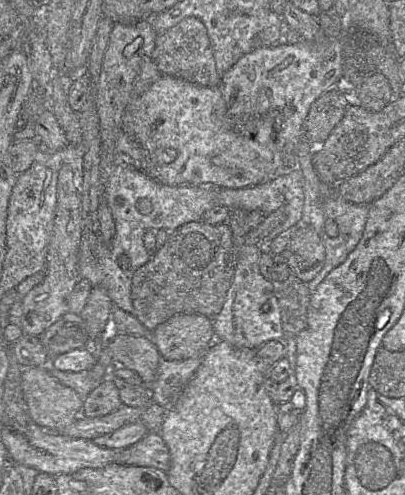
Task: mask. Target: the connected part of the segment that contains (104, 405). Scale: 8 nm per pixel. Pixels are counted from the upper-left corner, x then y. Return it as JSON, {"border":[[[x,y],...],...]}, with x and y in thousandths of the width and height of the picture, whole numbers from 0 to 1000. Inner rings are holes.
{"border":[[[262,762],[207,804],[200,838],[257,840],[291,826],[299,816],[294,790],[277,762]]]}

